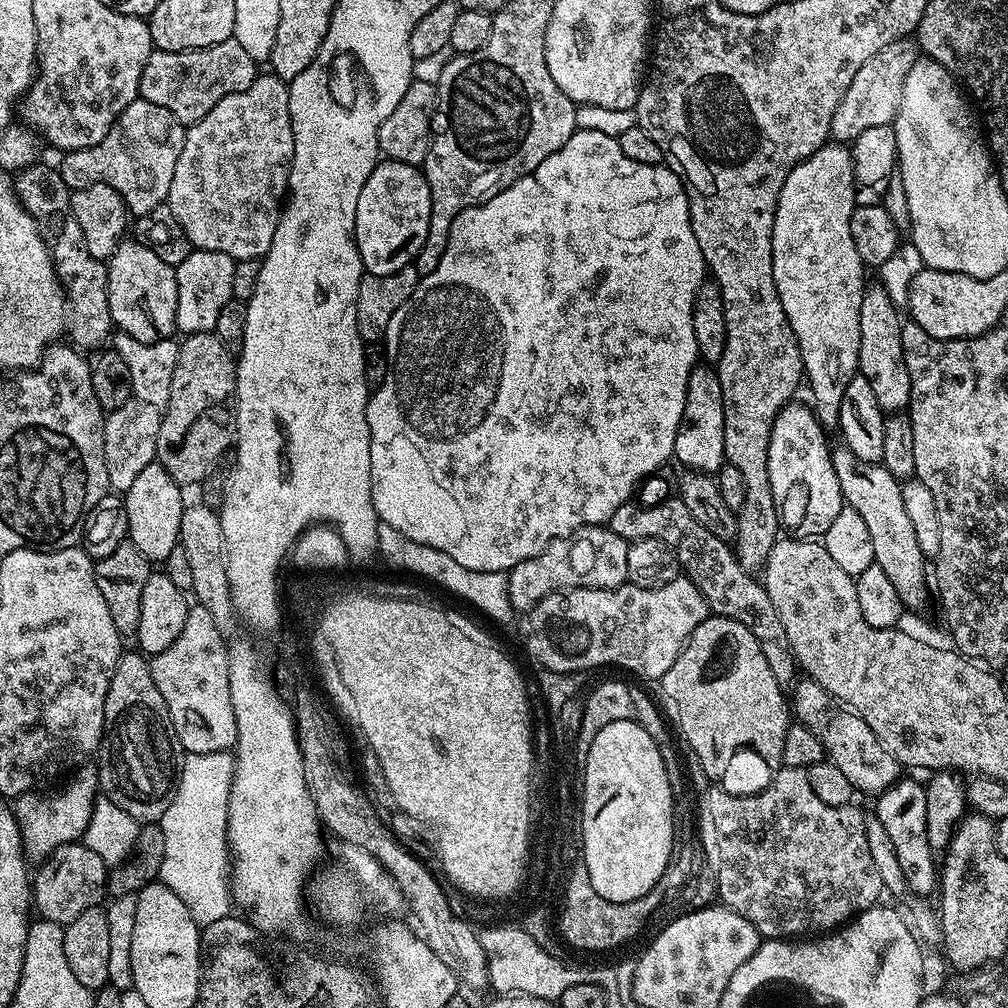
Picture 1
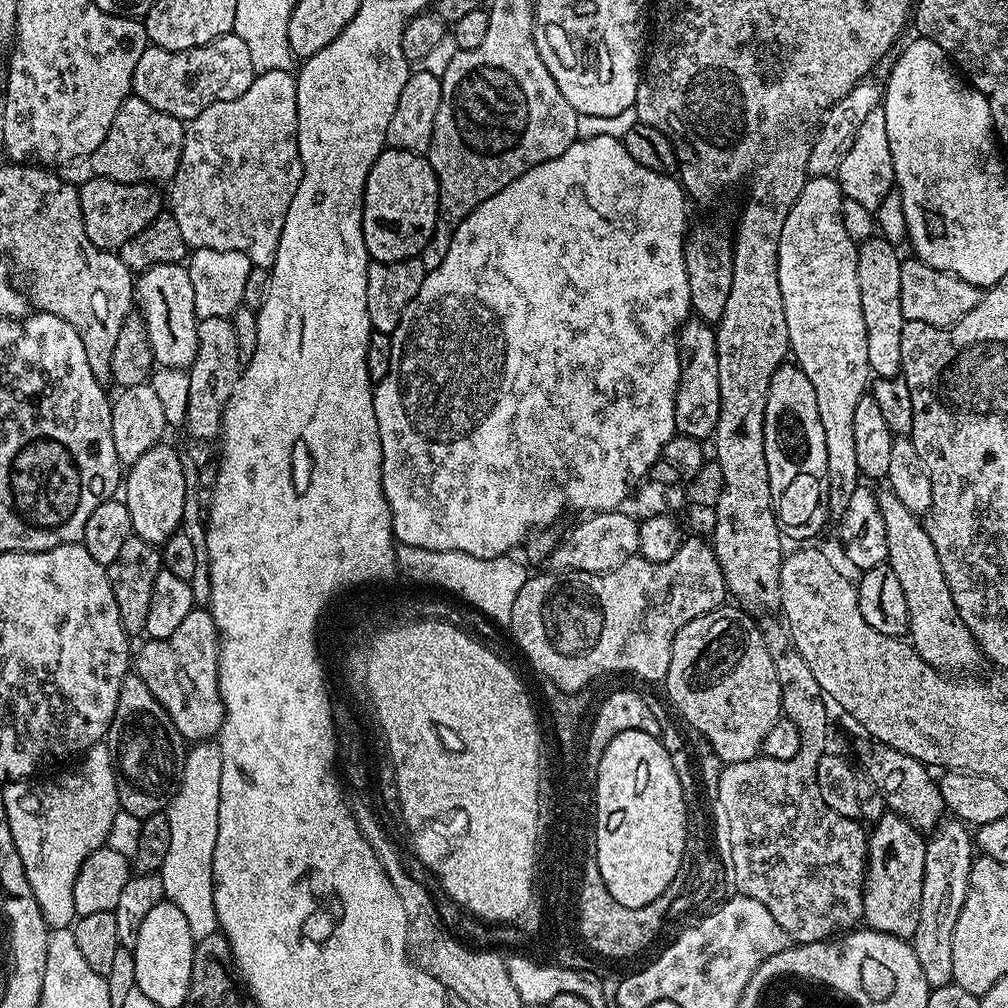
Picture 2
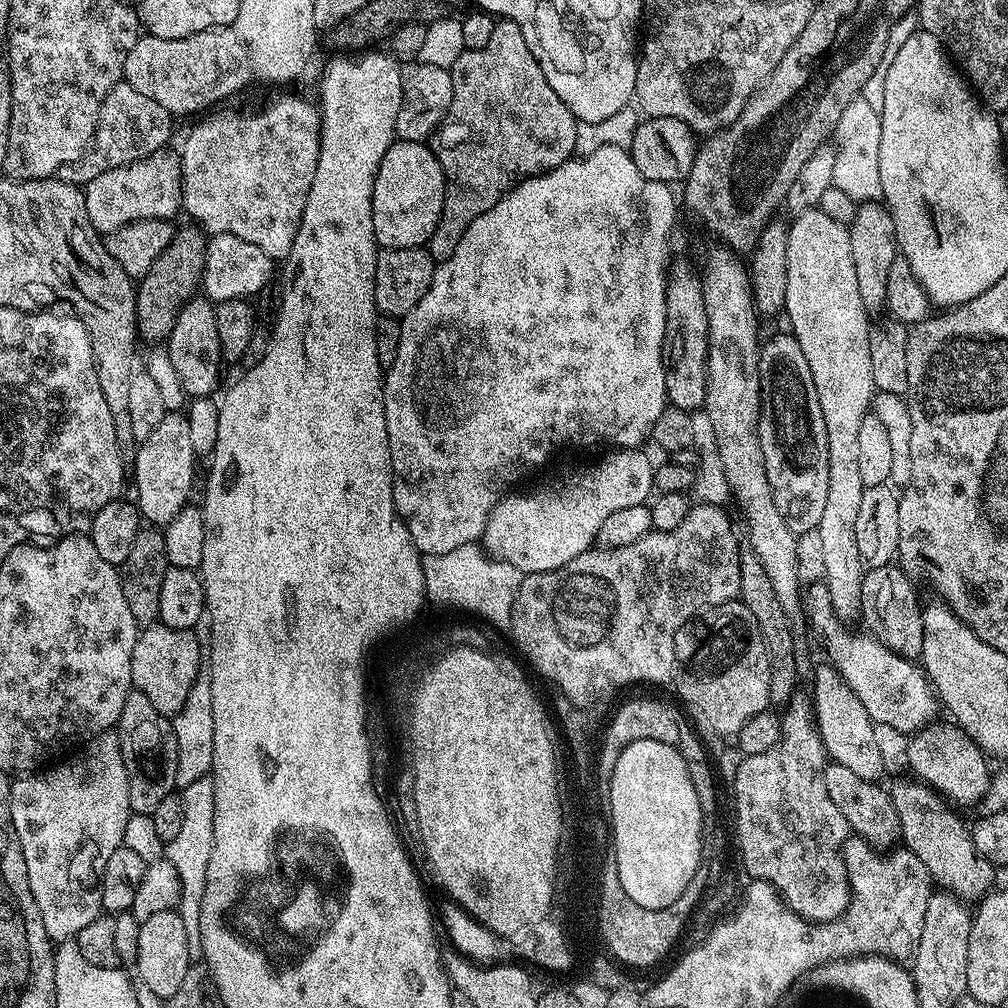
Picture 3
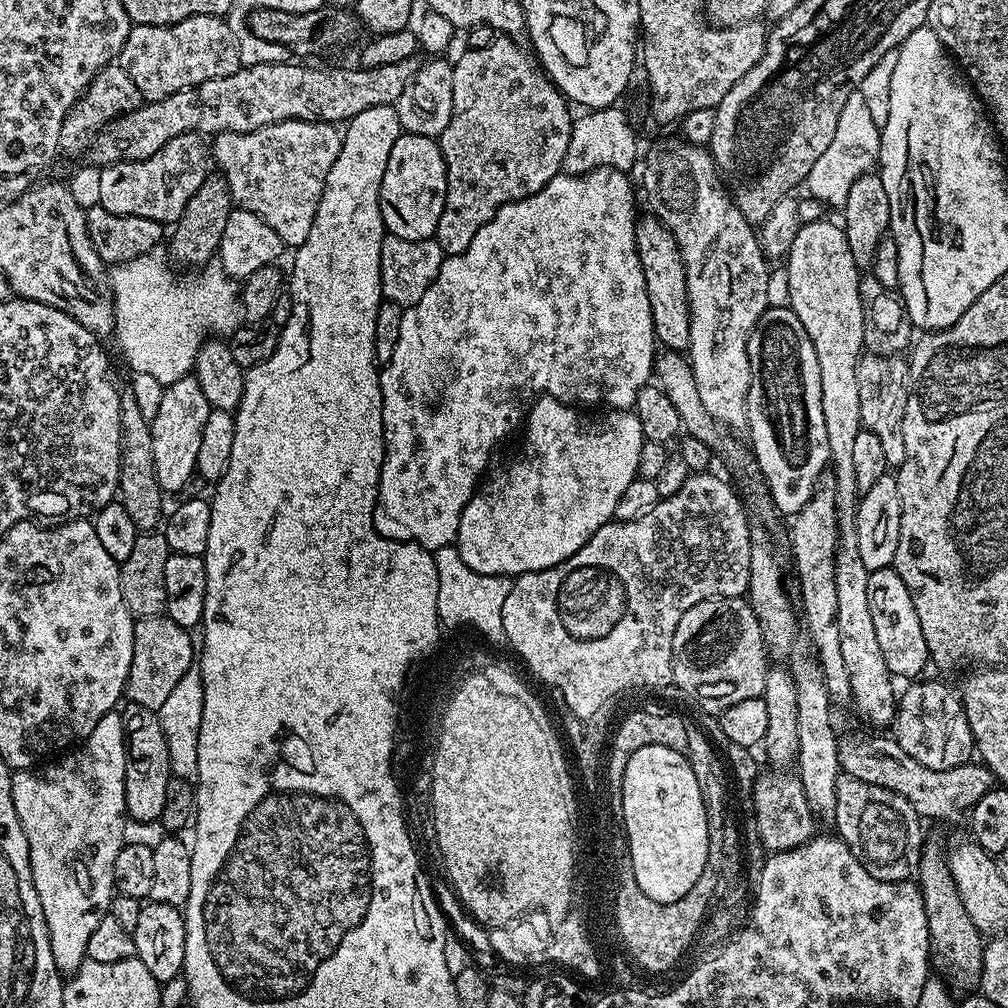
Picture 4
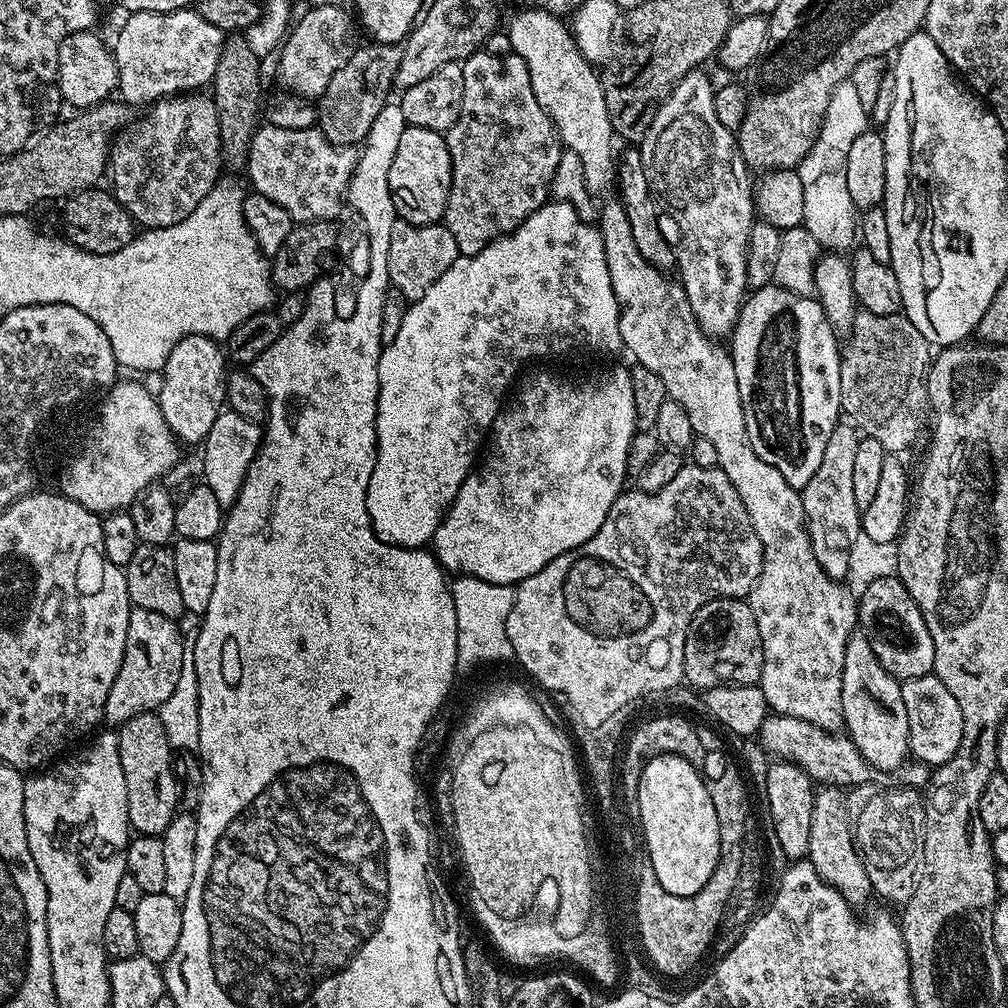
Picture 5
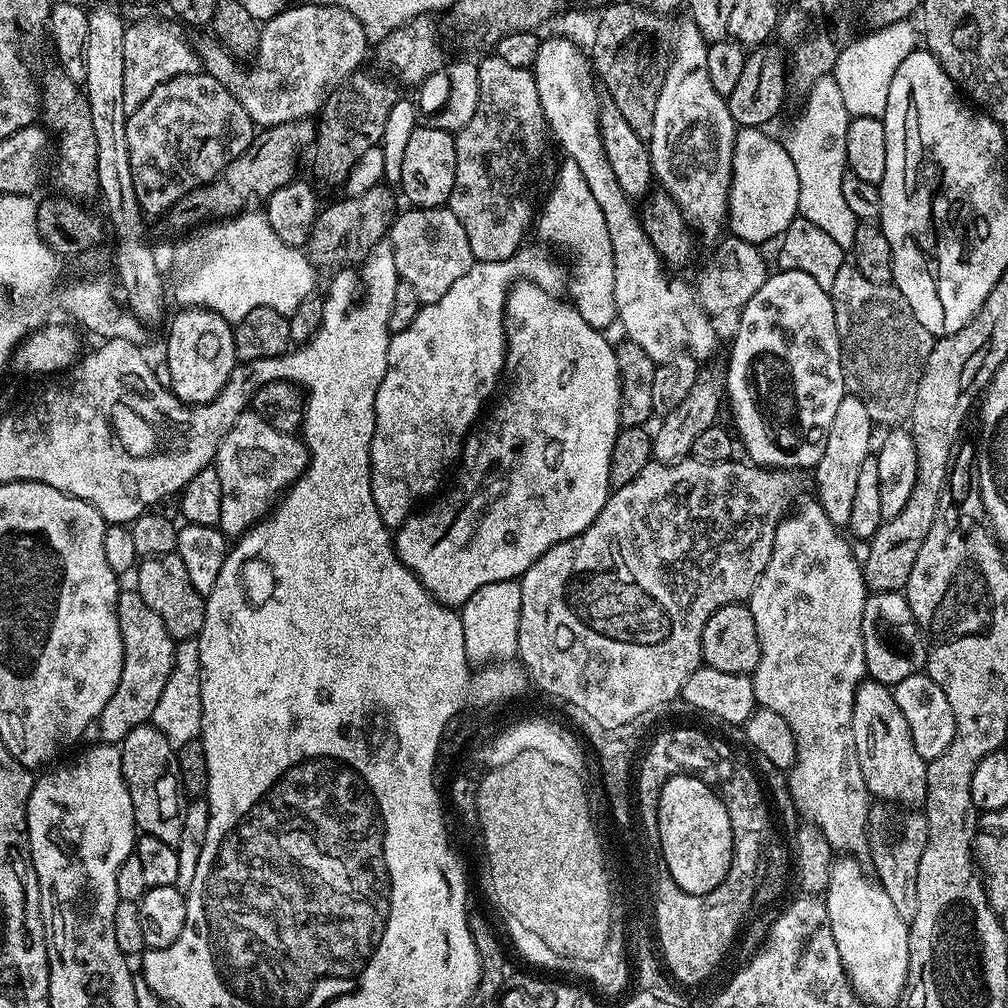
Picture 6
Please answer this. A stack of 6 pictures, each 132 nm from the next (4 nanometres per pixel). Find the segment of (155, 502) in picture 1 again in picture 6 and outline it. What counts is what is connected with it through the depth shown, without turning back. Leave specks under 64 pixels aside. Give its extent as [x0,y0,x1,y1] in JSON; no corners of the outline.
[162,306,236,404]

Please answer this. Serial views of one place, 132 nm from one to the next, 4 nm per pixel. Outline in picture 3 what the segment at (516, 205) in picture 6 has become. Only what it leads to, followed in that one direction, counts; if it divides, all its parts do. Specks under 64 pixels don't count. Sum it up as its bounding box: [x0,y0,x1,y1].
[426,19,578,262]

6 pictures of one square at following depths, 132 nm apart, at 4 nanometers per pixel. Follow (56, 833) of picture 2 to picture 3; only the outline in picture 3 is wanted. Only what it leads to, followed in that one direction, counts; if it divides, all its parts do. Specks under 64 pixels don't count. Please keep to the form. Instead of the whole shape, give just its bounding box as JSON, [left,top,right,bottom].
[8,730,130,942]

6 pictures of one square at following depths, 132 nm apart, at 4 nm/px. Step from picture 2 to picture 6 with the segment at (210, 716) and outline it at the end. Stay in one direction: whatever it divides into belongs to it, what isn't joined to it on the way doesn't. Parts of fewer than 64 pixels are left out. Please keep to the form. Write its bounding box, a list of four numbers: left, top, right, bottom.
[98,590,176,746]

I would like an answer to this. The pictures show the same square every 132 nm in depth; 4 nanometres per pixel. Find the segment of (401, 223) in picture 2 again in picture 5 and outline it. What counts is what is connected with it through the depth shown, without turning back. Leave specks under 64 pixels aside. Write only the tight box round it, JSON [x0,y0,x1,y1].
[390,127,452,224]

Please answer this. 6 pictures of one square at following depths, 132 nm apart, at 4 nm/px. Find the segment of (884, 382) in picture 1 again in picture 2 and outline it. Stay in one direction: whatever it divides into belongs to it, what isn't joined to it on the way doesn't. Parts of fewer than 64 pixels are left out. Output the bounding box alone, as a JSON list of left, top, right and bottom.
[858,234,902,377]

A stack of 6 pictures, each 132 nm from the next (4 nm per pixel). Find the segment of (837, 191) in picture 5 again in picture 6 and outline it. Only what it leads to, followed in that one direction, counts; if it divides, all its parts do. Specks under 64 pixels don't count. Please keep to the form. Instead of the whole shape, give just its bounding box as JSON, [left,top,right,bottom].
[786,73,857,249]

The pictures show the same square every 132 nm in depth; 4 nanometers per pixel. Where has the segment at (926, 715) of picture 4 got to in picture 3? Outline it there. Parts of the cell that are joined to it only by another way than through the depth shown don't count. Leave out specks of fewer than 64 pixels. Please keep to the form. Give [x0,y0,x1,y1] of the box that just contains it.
[908,722,989,804]

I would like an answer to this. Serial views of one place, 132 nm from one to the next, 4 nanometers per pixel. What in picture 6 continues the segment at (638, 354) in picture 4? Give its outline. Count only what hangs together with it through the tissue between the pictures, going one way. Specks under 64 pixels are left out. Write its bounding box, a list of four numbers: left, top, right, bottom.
[370,247,565,530]

